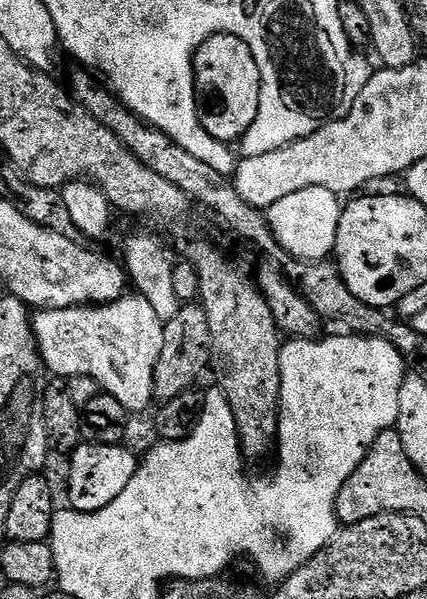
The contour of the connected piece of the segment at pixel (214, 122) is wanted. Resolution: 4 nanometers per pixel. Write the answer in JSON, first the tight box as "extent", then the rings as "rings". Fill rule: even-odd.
{"extent":[193,34,261,143],"rings":[[[232,34],[211,35],[195,53],[193,81],[205,132],[222,142],[238,143],[257,120],[261,104],[261,72],[253,52],[249,52],[249,44]]]}

